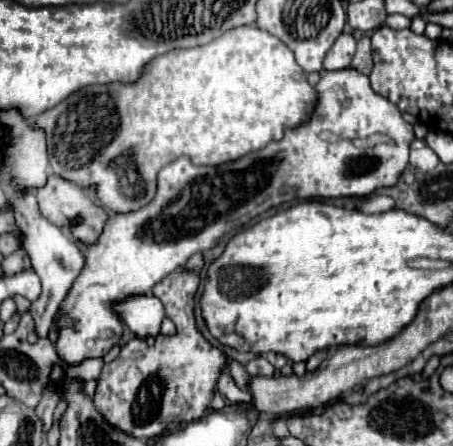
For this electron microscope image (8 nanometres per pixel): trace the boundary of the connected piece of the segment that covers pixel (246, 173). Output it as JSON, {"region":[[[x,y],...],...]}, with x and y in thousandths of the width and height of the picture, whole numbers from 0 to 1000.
{"region":[[[762,152],[762,157],[740,157],[740,161],[726,161],[726,157],[709,157],[709,179],[704,188],[695,193],[700,202],[700,238],[695,238],[695,251],[687,256],[682,274],[673,278],[660,278],[651,287],[634,287],[629,291],[629,305],[620,318],[594,318],[585,332],[576,336],[563,336],[563,341],[550,341],[545,350],[519,359],[519,363],[501,363],[501,368],[488,368],[488,372],[430,372],[413,350],[400,350],[391,354],[386,363],[369,368],[351,390],[347,390],[347,435],[342,444],[333,448],[333,457],[307,466],[302,475],[280,475],[280,480],[254,480],[236,493],[223,529],[214,534],[214,543],[192,561],[188,570],[188,596],[183,596],[183,610],[166,623],[166,637],[157,641],[152,659],[143,664],[139,682],[130,686],[130,709],[121,717],[121,735],[126,735],[126,767],[121,767],[121,785],[126,785],[126,798],[135,803],[135,812],[143,812],[148,821],[174,821],[179,812],[196,807],[196,803],[223,803],[232,798],[249,776],[267,771],[267,758],[272,758],[272,722],[267,713],[258,709],[254,700],[254,682],[258,677],[272,677],[280,668],[294,668],[294,664],[316,664],[325,659],[351,628],[360,628],[364,619],[373,619],[377,610],[386,610],[386,601],[404,596],[413,587],[413,578],[430,565],[444,565],[444,561],[461,561],[470,556],[483,534],[501,520],[510,520],[514,511],[528,511],[536,507],[545,493],[589,475],[594,466],[607,466],[607,462],[620,462],[625,453],[642,453],[651,444],[664,444],[664,448],[691,448],[691,444],[753,444],[753,439],[810,439],[819,430],[828,430],[832,422],[854,422],[854,417],[872,417],[876,413],[876,399],[881,390],[890,386],[890,377],[898,372],[903,363],[903,327],[907,318],[916,314],[916,296],[912,296],[912,283],[903,274],[890,269],[881,242],[872,233],[863,233],[863,224],[854,224],[850,215],[837,215],[832,206],[823,206],[819,188],[815,188],[815,175],[779,152]]]}

